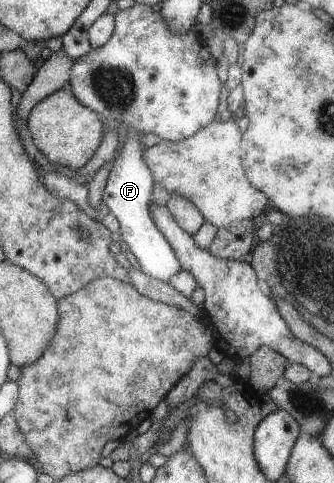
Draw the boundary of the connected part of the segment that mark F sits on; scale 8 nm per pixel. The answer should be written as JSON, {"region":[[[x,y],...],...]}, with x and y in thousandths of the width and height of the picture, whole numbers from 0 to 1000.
{"region":[[[383,273],[380,288],[344,325],[344,337],[323,379],[311,387],[308,422],[329,431],[329,439],[359,460],[356,482],[368,499],[383,505],[389,520],[419,547],[419,559],[461,578],[479,578],[503,588],[509,573],[545,559],[536,534],[515,518],[512,503],[491,491],[485,478],[467,468],[452,445],[449,408],[461,383],[461,362],[431,327],[431,304],[419,292],[422,275]]]}

